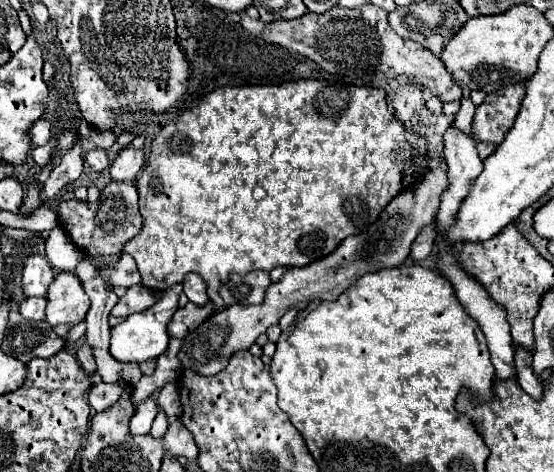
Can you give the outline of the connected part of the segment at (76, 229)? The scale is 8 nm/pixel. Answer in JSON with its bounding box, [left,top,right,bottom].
[59,183,141,257]

